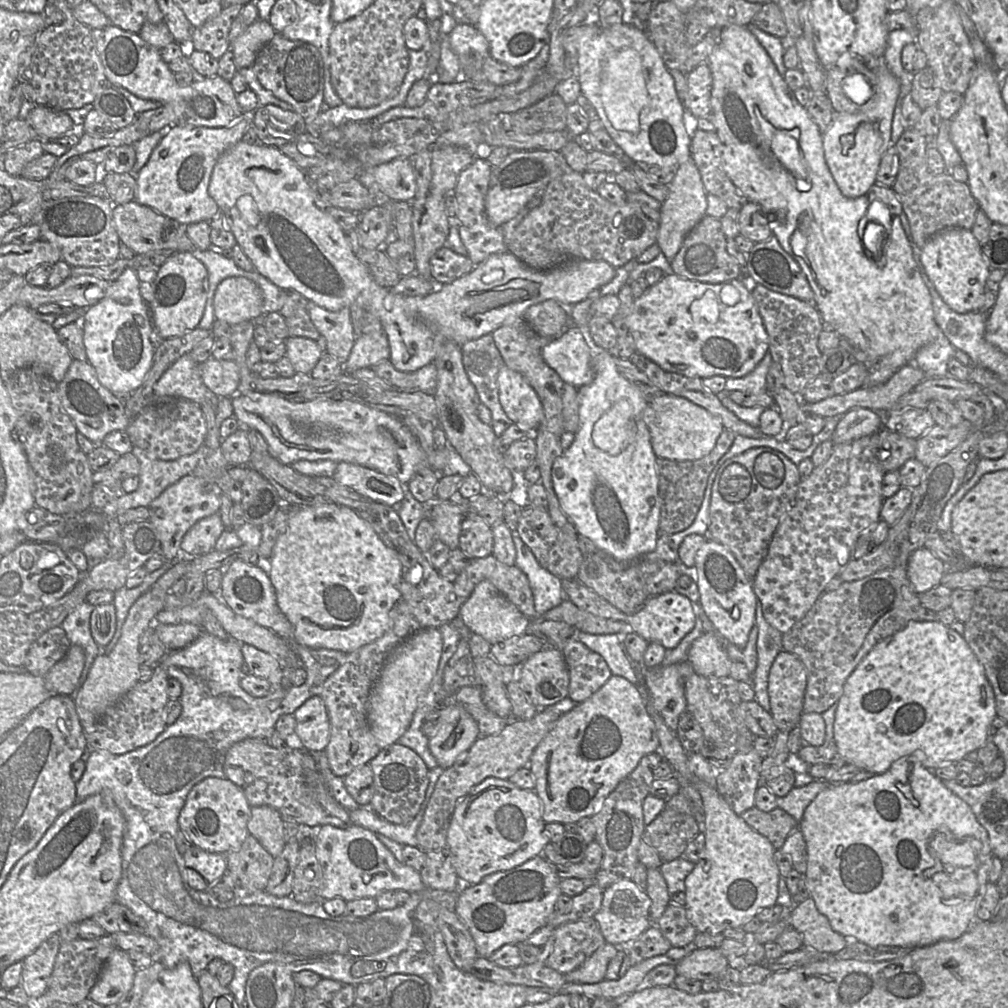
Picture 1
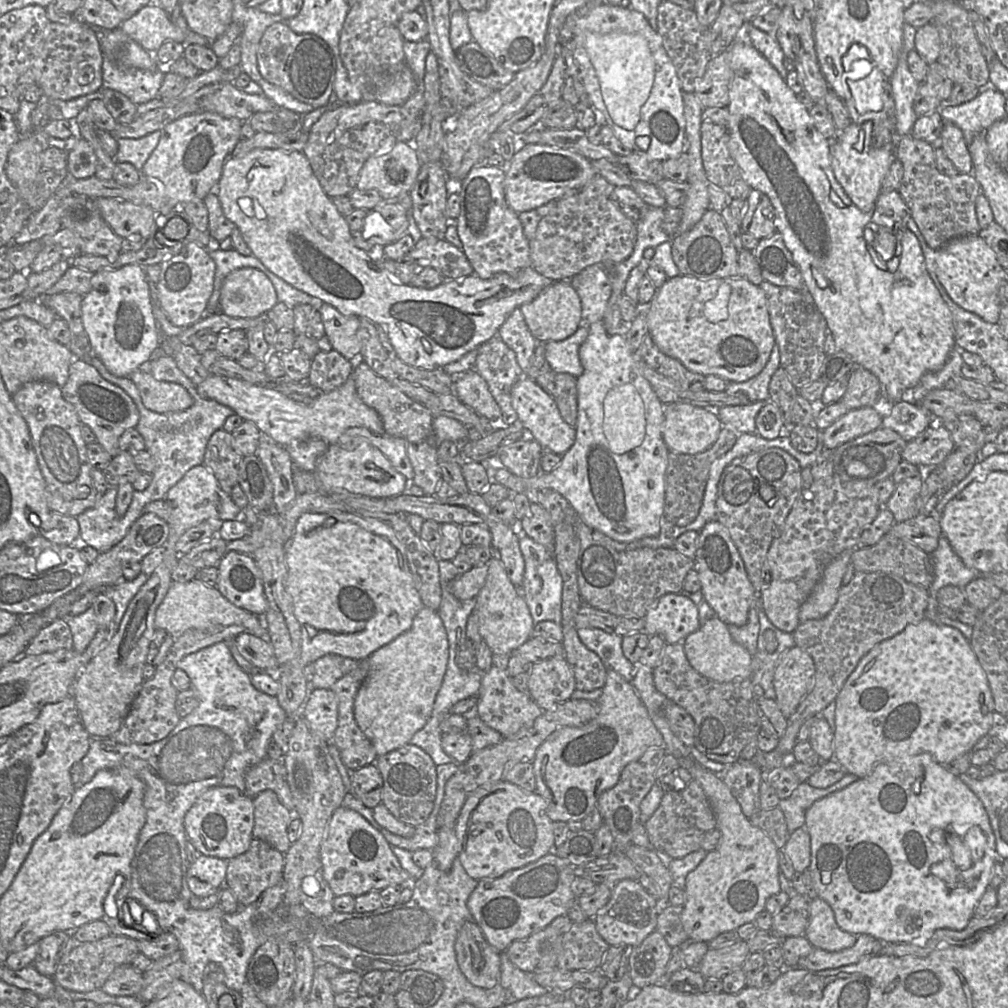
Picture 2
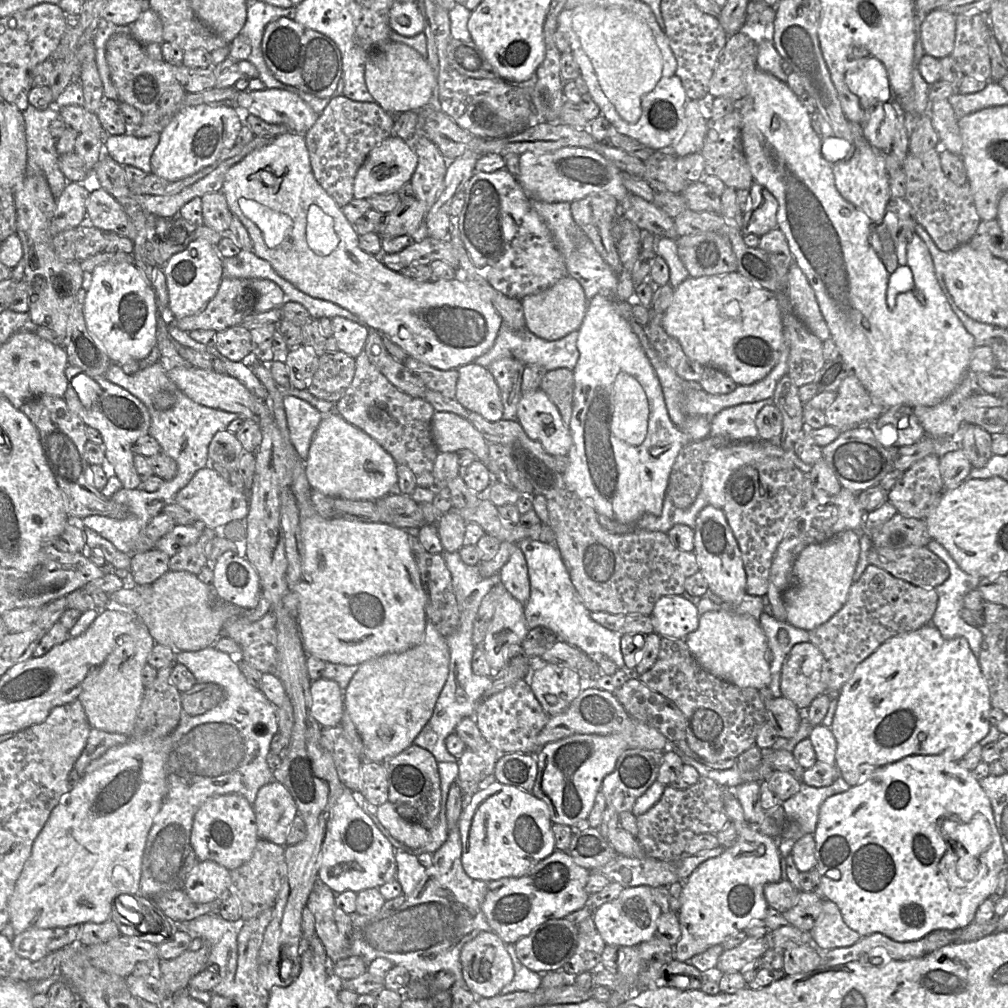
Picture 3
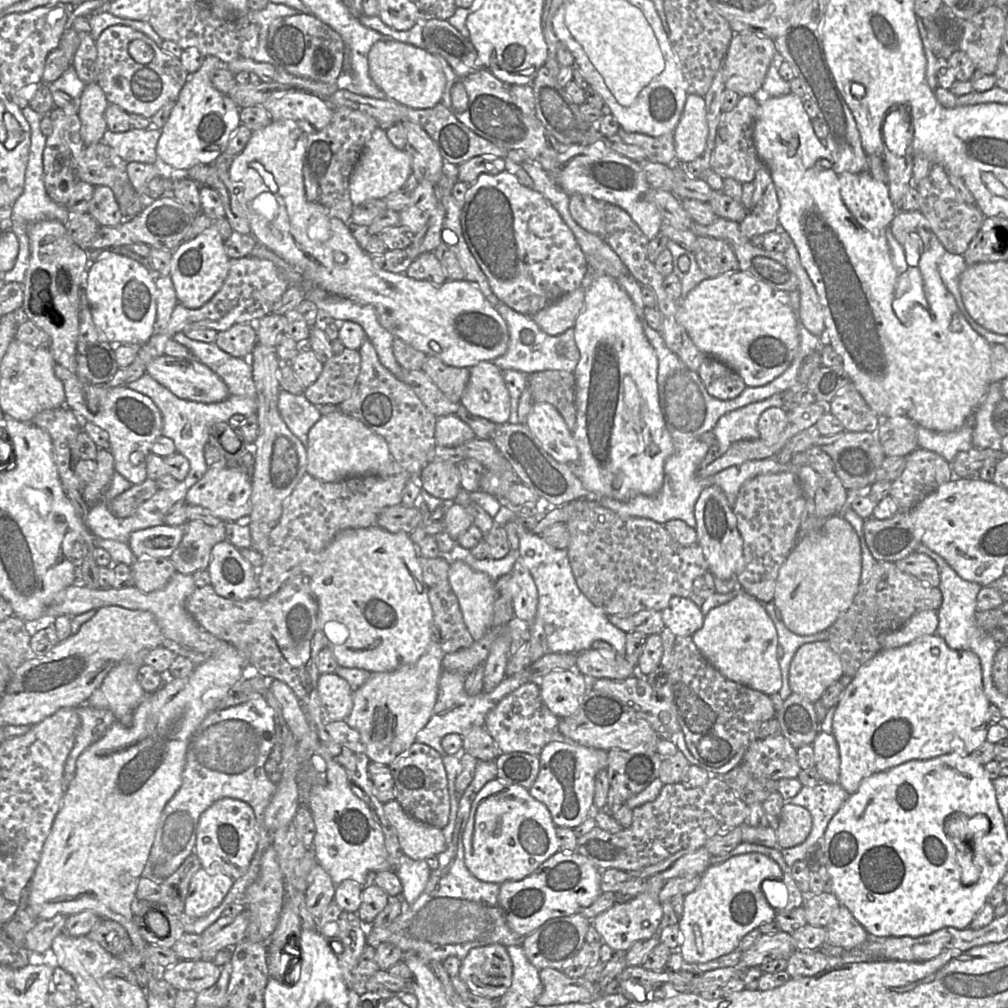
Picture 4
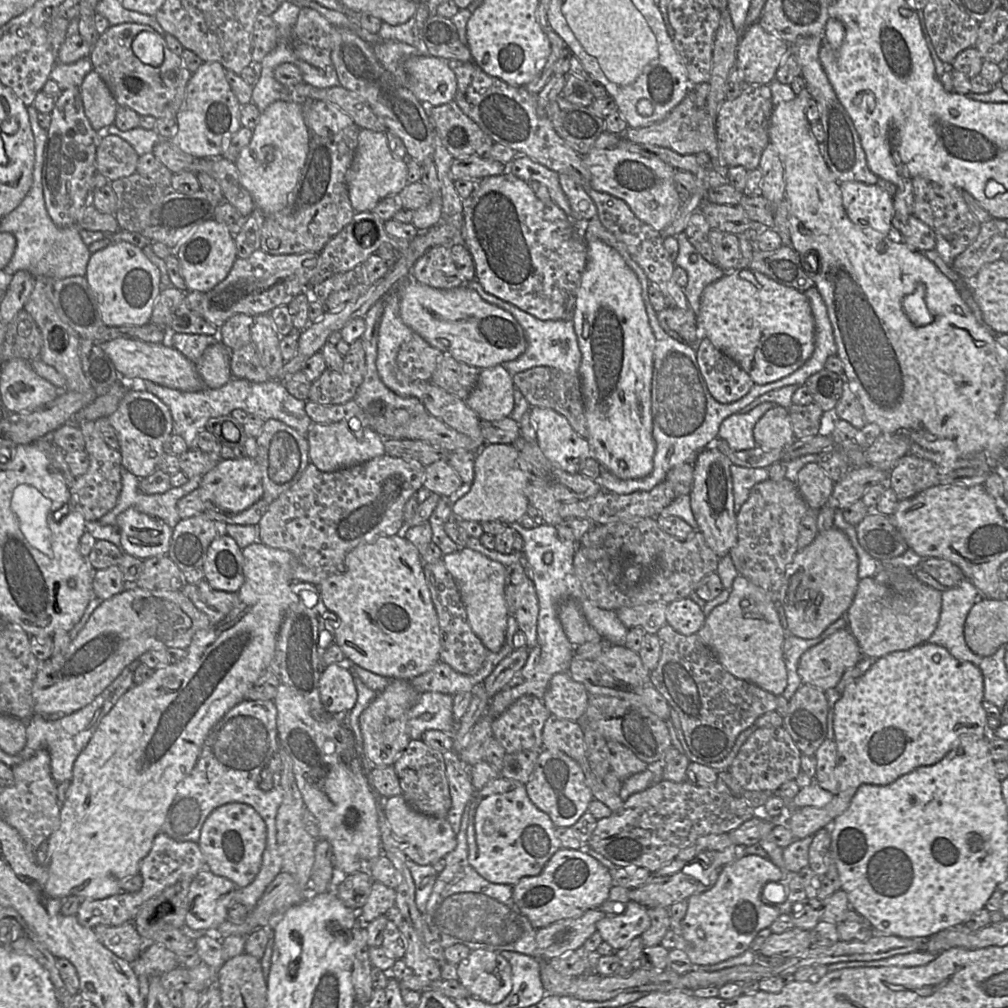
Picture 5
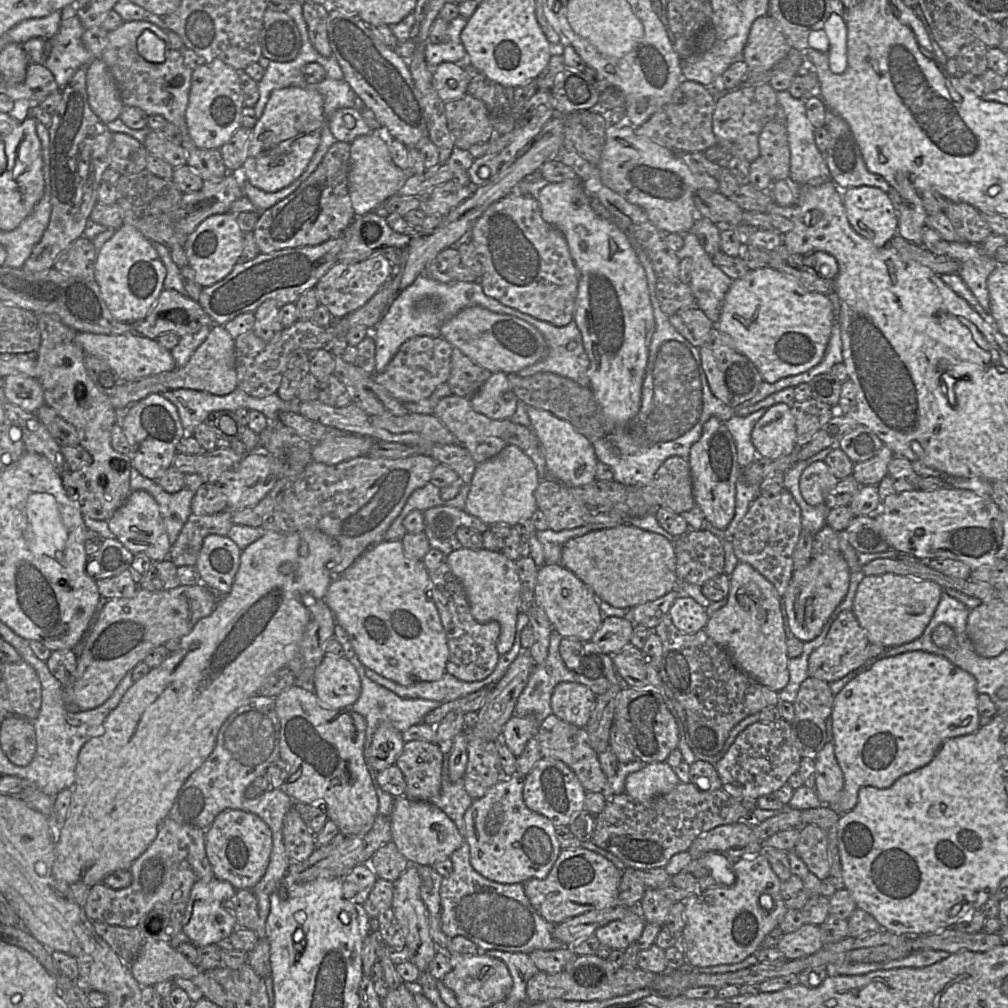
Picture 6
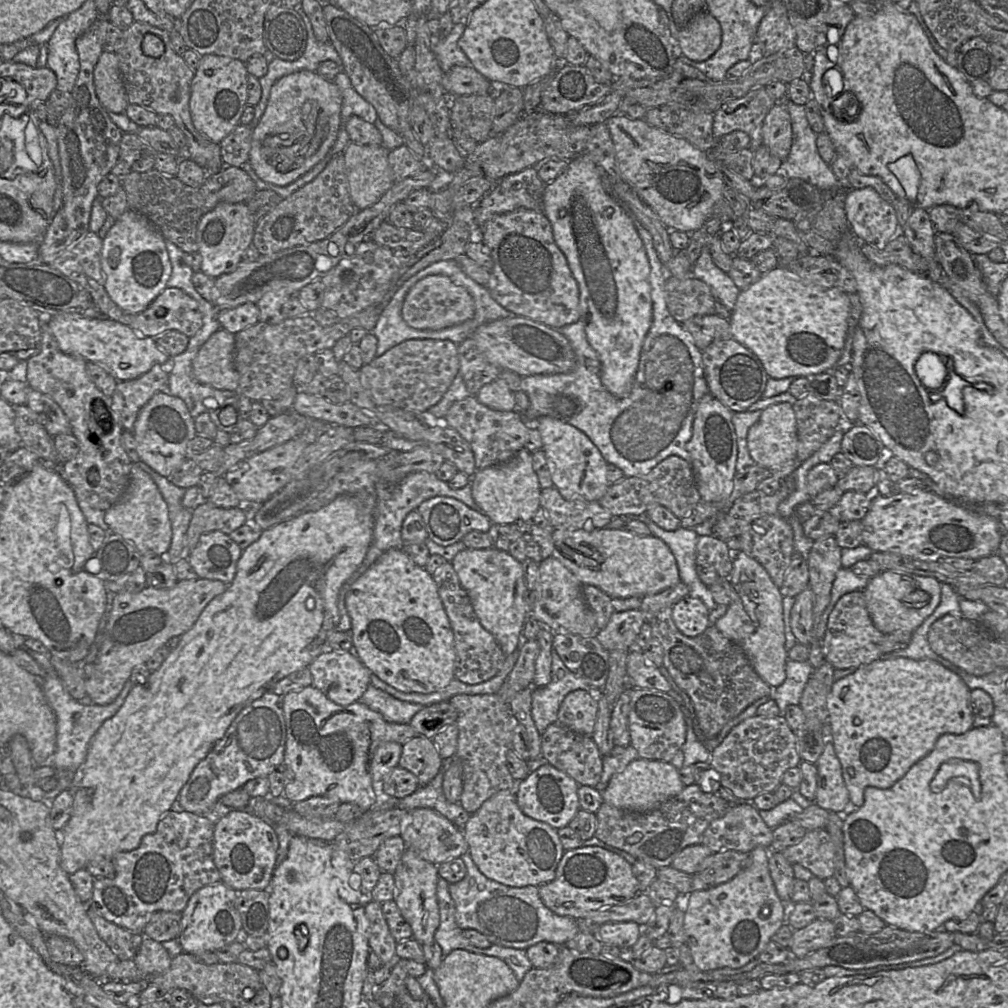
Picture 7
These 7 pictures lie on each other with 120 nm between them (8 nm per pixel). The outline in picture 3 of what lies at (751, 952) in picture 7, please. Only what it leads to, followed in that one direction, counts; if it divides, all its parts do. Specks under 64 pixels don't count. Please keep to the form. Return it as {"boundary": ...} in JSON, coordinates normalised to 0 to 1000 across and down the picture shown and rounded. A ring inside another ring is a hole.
{"boundary":[[[716,781],[716,792],[723,815],[729,819],[731,835],[708,851],[694,857],[678,877],[676,899],[673,904],[676,930],[669,940],[669,951],[680,954],[705,938],[715,937],[722,929],[737,924],[748,912],[758,913],[762,897],[758,890],[758,879],[775,874],[772,833],[752,824],[738,811],[737,802],[729,789],[729,781]]]}

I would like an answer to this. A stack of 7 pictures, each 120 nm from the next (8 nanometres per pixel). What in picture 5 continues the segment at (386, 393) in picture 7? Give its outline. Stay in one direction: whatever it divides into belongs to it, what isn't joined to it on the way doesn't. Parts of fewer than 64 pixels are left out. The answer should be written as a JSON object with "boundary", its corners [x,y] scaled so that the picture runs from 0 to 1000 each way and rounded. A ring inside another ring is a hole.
{"boundary":[[[411,329],[399,340],[394,352],[394,362],[408,377],[427,378],[438,351]]]}

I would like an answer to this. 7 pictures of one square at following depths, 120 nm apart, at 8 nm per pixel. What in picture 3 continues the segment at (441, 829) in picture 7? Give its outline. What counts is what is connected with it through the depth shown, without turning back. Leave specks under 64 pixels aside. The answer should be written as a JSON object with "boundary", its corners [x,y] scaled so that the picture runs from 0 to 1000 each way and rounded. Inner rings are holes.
{"boundary":[[[385,795],[374,801],[373,810],[392,833],[409,843],[419,841],[426,834],[426,823],[400,813]]]}

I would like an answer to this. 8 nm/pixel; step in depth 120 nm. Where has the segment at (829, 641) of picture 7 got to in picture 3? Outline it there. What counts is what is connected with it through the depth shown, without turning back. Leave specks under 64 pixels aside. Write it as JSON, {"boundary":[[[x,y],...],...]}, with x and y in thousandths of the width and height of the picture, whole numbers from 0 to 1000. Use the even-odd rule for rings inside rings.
{"boundary":[[[804,637],[792,638],[780,651],[775,665],[774,685],[793,703],[801,703],[806,695],[819,688],[823,673],[822,660],[814,646]]]}

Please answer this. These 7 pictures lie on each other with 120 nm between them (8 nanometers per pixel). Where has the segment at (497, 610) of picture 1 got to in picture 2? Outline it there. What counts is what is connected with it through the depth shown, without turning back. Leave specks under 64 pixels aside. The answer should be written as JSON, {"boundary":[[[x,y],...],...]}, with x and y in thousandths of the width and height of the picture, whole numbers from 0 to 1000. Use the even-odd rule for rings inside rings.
{"boundary":[[[489,552],[482,562],[482,576],[471,592],[469,607],[474,612],[477,633],[493,654],[502,654],[527,632],[530,618],[517,585],[506,576],[497,556]]]}

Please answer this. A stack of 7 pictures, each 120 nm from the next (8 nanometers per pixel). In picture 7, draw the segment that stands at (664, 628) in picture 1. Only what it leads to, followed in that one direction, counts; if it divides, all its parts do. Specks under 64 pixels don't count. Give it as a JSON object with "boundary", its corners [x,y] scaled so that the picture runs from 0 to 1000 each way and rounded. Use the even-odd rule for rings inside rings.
{"boundary":[[[682,590],[667,602],[667,614],[672,624],[682,632],[690,632],[703,622],[703,608],[692,592]]]}

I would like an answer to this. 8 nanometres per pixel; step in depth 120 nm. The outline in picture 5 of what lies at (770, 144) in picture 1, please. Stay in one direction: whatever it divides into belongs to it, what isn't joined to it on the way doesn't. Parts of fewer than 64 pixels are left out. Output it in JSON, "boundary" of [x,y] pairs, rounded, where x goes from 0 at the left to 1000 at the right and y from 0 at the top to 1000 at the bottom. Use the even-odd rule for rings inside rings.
{"boundary":[[[799,86],[789,98],[768,105],[762,130],[763,142],[770,146],[779,169],[779,196],[784,201],[782,227],[786,239],[785,244],[794,253],[808,249],[813,258],[813,269],[805,270],[802,274],[808,279],[809,285],[819,303],[830,343],[830,353],[837,363],[836,373],[843,386],[851,393],[856,403],[860,420],[870,421],[875,430],[899,435],[903,439],[909,439],[921,447],[935,449],[936,451],[940,451],[940,453],[956,453],[975,447],[981,436],[990,431],[990,409],[996,394],[999,370],[996,366],[998,351],[990,342],[988,335],[969,319],[956,298],[955,291],[924,258],[913,249],[906,248],[896,241],[892,232],[887,232],[886,230],[886,232],[878,233],[865,226],[854,226],[842,217],[836,204],[833,182],[820,165],[813,151],[813,142],[805,130],[805,122],[800,116],[800,104],[804,97],[806,96]],[[911,280],[916,280],[919,283],[918,299],[925,313],[925,319],[913,324],[909,324],[902,317],[895,306],[897,295],[907,289]]]}

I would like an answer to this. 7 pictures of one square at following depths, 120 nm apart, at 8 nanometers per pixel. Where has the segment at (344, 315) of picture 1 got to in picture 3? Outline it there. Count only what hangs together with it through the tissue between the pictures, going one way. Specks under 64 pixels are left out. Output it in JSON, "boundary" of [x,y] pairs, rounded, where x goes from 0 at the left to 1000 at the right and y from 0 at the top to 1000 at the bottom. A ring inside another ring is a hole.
{"boundary":[[[339,313],[328,315],[328,322],[335,347],[353,355],[361,347],[366,325]]]}

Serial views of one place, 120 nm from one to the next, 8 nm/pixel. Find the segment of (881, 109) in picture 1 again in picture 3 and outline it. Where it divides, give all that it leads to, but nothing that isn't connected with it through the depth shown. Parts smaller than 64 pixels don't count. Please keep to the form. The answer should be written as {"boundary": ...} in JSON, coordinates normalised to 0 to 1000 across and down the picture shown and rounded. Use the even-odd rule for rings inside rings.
{"boundary":[[[858,138],[853,145],[848,145],[843,156],[830,160],[826,157],[826,173],[828,185],[834,194],[855,208],[866,221],[873,221],[878,212],[882,198],[884,197],[883,176],[879,168],[877,158],[871,154]]]}

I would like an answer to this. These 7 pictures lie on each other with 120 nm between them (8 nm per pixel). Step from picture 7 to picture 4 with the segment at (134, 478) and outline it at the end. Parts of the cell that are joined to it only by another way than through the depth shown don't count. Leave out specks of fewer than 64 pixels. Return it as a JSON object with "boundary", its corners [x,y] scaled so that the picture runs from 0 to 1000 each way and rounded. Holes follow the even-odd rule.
{"boundary":[[[158,521],[130,529],[127,542],[135,554],[164,553],[179,540],[183,530],[182,521]]]}

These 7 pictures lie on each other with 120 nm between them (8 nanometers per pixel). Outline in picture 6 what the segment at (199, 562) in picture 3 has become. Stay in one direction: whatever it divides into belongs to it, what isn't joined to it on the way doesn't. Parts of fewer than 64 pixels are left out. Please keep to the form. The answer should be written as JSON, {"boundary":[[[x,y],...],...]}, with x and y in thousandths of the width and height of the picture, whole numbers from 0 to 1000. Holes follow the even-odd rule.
{"boundary":[[[226,507],[209,511],[189,510],[169,546],[169,557],[176,563],[193,562],[204,532],[225,532],[232,521]]]}

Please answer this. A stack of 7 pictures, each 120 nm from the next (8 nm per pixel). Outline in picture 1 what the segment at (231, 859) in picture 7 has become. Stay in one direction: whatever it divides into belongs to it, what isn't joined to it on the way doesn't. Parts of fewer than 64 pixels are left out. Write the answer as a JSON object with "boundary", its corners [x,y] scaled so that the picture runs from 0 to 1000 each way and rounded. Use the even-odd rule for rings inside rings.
{"boundary":[[[205,771],[187,787],[177,816],[192,839],[209,846],[224,847],[237,842],[246,830],[249,800],[240,784],[222,772]]]}

